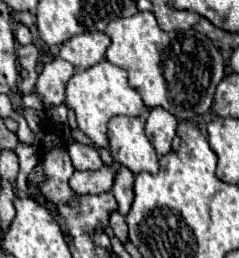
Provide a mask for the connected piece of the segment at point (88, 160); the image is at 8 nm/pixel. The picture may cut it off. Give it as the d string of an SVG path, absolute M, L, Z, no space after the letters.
M74 141L68 147L68 155L70 155L70 159L78 171L88 171L88 169L92 171L92 169L100 169L100 165L104 165L98 149L94 149L90 145L82 145L78 141Z

